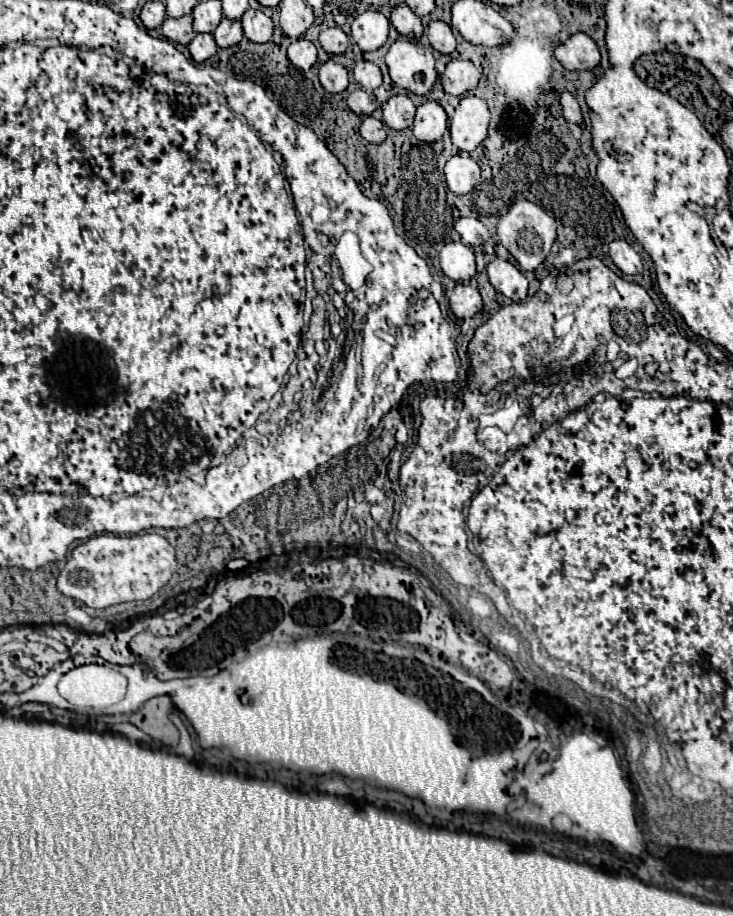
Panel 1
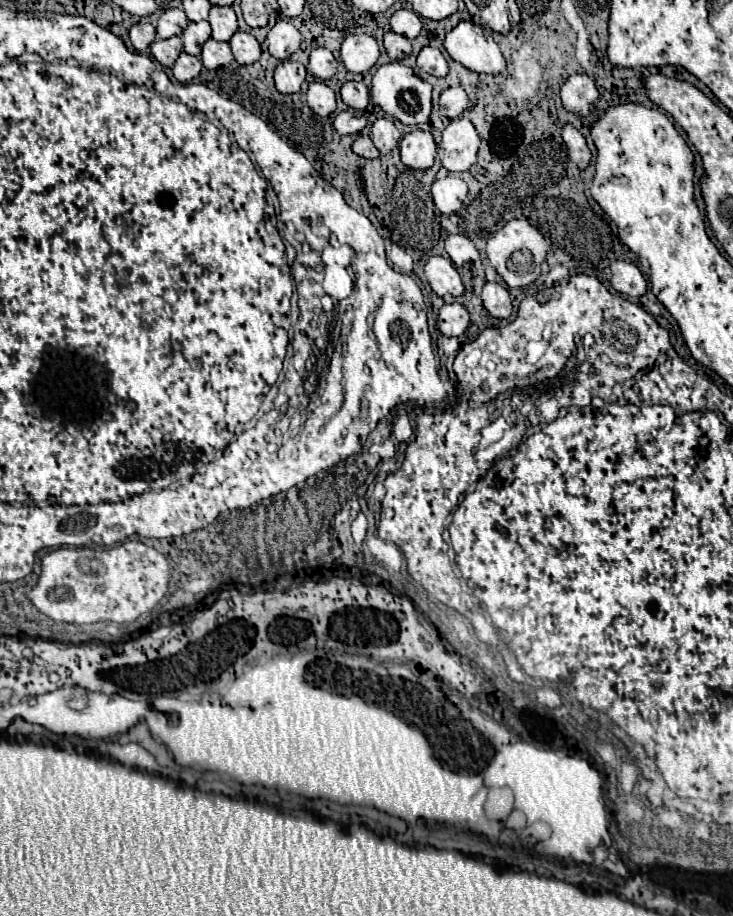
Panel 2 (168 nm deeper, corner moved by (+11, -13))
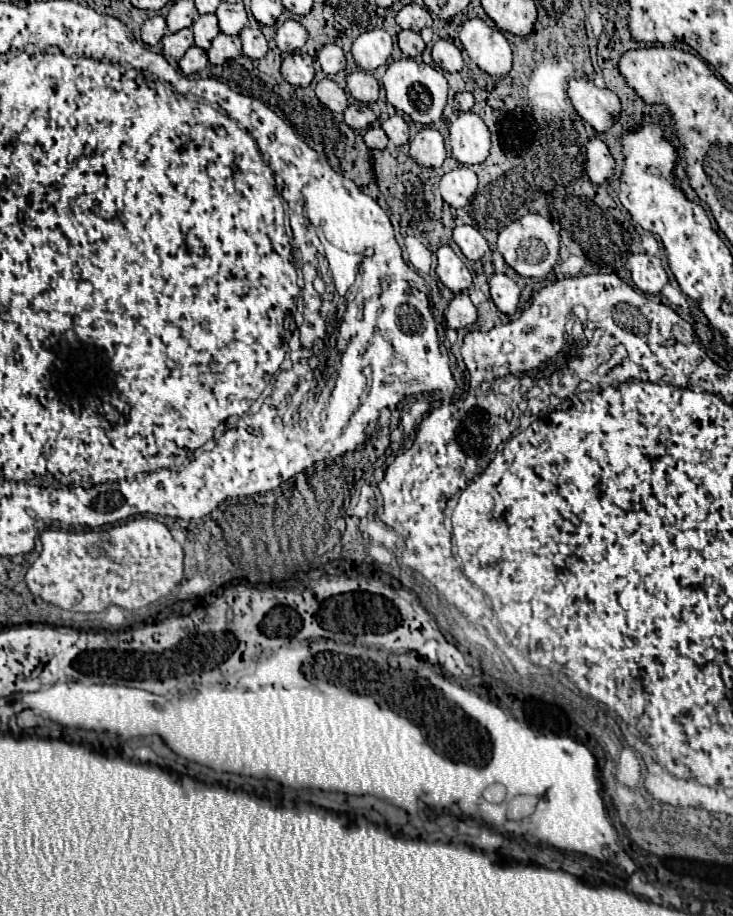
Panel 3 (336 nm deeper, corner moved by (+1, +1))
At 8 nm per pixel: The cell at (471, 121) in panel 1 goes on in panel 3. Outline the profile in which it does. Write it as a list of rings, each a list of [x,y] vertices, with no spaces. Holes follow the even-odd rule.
[[[460,113],[450,125],[450,151],[462,165],[478,165],[486,161],[490,153],[490,131],[476,113]]]

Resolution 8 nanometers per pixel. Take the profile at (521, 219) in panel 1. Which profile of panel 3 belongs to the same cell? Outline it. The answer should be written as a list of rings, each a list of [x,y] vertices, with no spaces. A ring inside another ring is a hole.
[[[528,213],[522,219],[510,223],[508,227],[504,227],[498,235],[496,247],[502,253],[504,261],[522,277],[546,277],[552,267],[558,261],[558,243],[560,243],[560,235],[556,233],[556,229],[552,227],[552,223],[548,219],[544,219],[542,215],[536,213]]]

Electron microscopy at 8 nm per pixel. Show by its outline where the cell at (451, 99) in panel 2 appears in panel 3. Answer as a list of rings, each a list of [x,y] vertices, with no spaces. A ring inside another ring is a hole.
[[[458,93],[458,95],[454,97],[454,109],[456,109],[456,111],[470,111],[472,105],[474,105],[472,93]]]

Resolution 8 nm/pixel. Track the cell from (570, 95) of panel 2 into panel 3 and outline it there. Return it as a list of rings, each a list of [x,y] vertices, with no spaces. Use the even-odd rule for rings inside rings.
[[[572,79],[568,95],[578,115],[592,125],[596,133],[606,133],[608,127],[620,117],[620,101],[608,89],[598,89],[588,79]]]

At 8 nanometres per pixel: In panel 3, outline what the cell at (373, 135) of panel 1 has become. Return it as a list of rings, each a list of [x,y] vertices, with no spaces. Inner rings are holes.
[[[370,127],[364,133],[364,143],[370,149],[386,149],[388,147],[388,137],[386,137],[386,133],[380,127]]]

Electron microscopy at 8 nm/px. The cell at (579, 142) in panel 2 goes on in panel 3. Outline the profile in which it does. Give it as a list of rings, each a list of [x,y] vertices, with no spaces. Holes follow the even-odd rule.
[[[596,137],[592,141],[588,141],[586,145],[586,153],[588,153],[588,177],[594,185],[604,185],[616,169],[616,161],[610,155],[608,147]]]

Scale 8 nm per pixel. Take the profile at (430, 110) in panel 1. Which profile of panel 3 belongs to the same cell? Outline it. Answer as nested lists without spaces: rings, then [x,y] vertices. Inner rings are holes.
[[[424,127],[422,131],[418,131],[410,143],[410,157],[414,157],[414,161],[418,161],[418,165],[422,167],[440,167],[446,159],[442,135],[432,127]]]

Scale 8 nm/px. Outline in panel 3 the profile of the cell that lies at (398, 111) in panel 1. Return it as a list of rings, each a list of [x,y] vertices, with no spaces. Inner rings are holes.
[[[394,115],[382,121],[382,129],[396,147],[402,147],[408,143],[408,125],[400,115]]]

